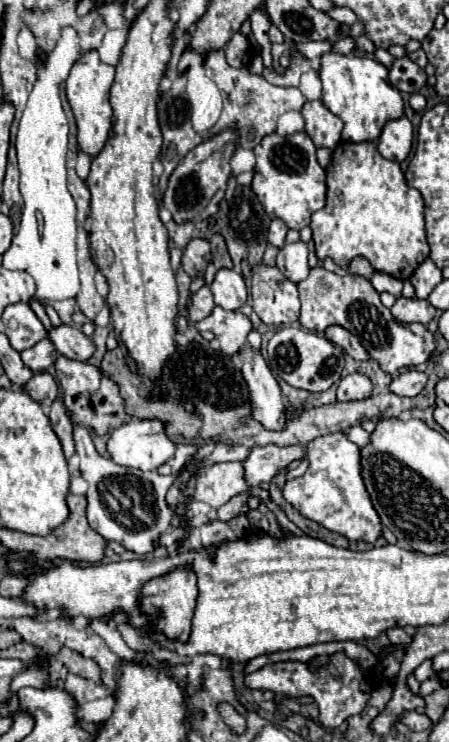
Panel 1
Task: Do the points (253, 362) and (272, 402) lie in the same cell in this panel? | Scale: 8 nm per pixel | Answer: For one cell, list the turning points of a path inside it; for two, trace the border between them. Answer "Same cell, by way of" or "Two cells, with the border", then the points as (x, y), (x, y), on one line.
Same cell, by way of (258, 367), (271, 394)

